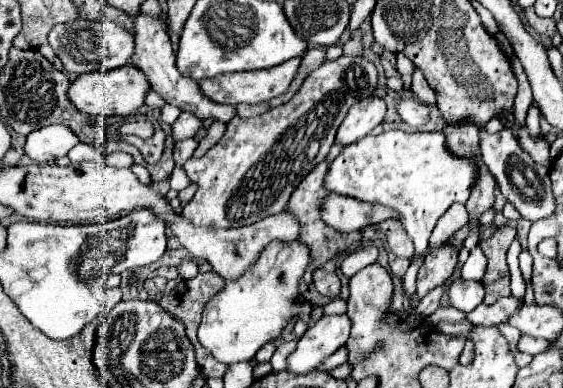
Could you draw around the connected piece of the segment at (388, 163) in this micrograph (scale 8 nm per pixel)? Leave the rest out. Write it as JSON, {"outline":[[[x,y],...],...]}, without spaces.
{"outline":[[[389,129],[377,137],[367,135],[347,145],[331,163],[325,187],[339,195],[395,209],[399,213],[399,223],[415,243],[415,253],[425,253],[437,219],[451,203],[465,203],[469,199],[477,177],[479,165],[475,157],[453,155],[443,131],[405,133]]]}

